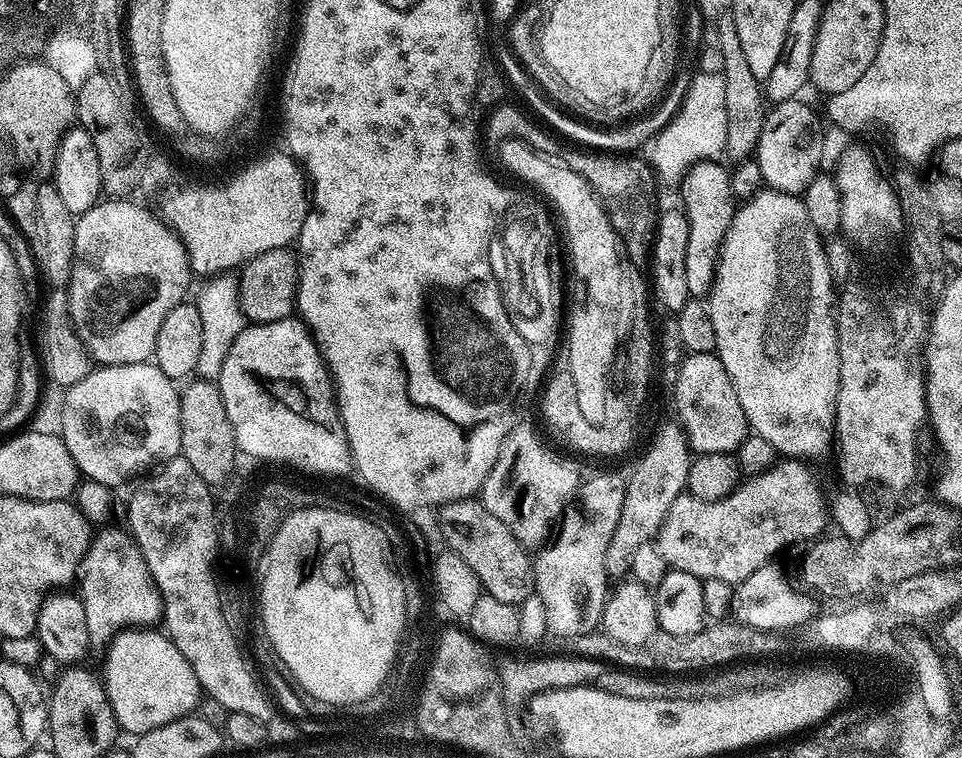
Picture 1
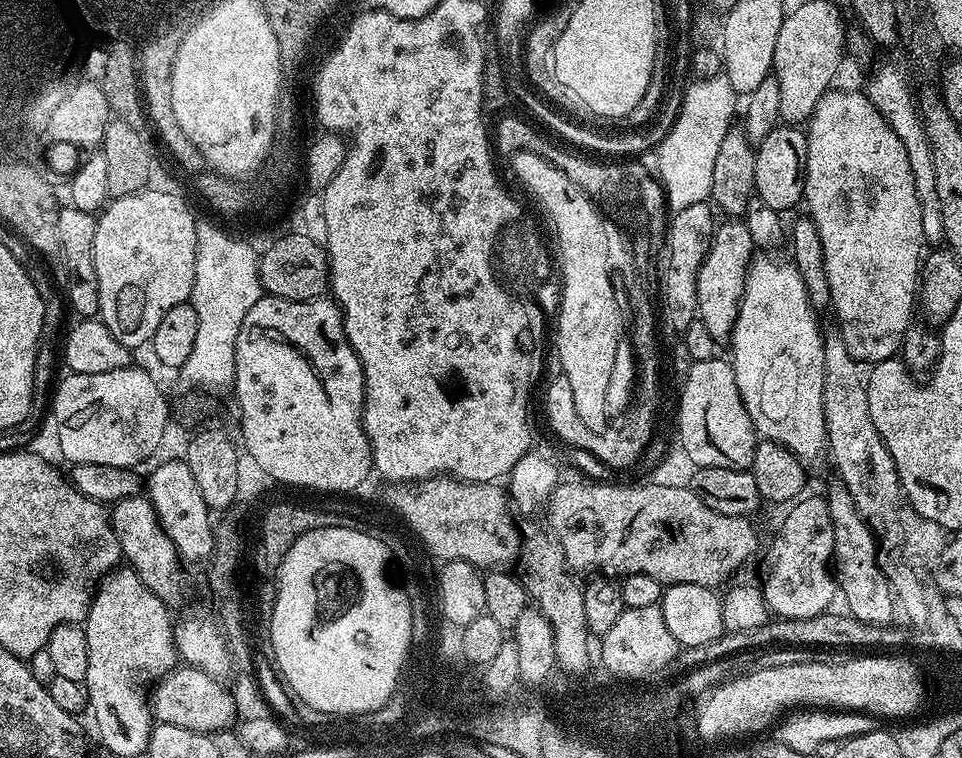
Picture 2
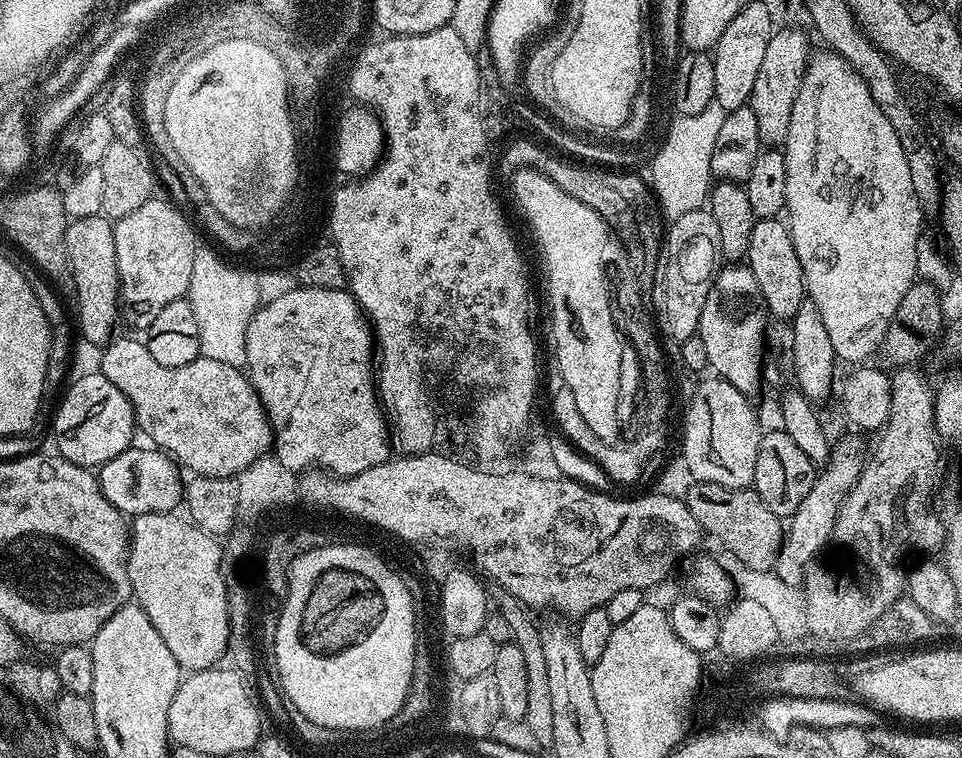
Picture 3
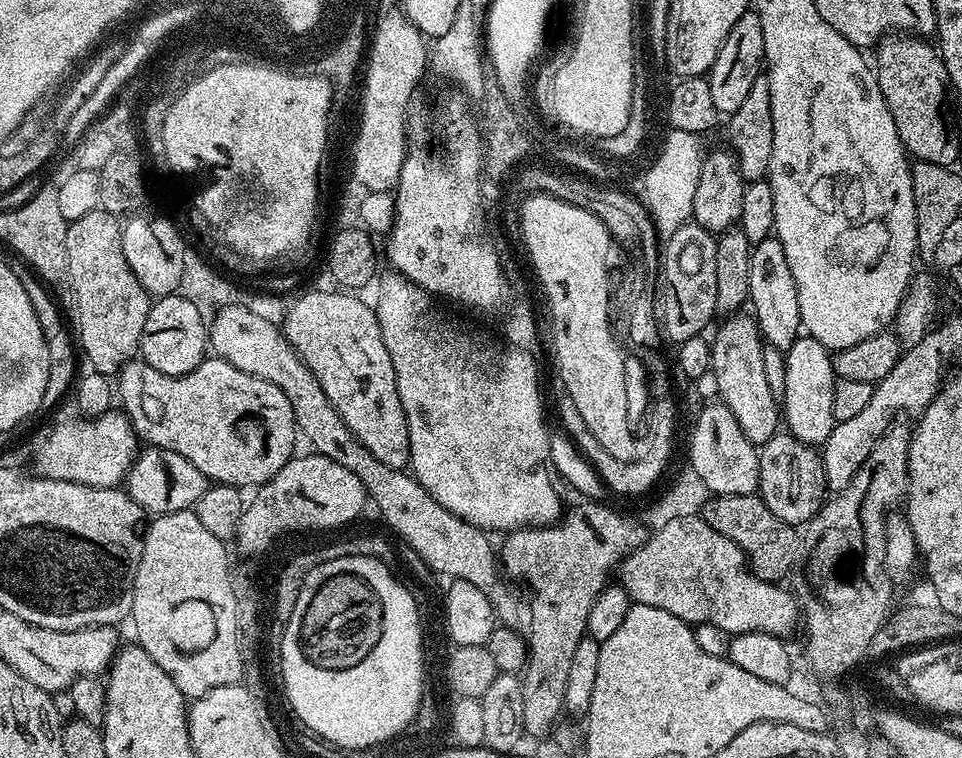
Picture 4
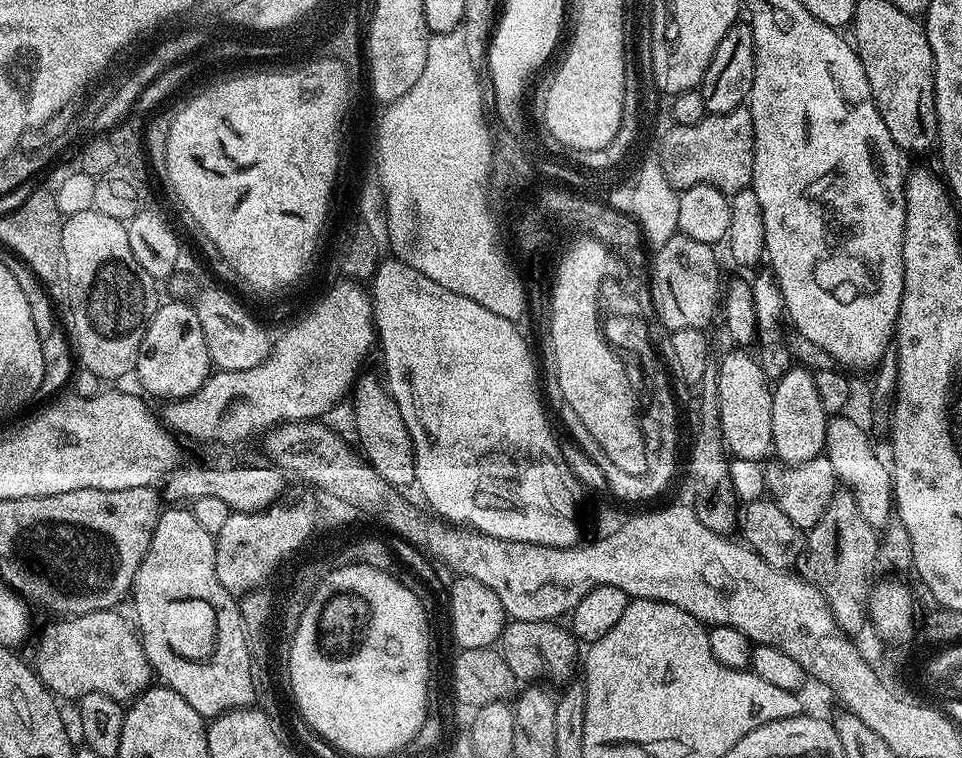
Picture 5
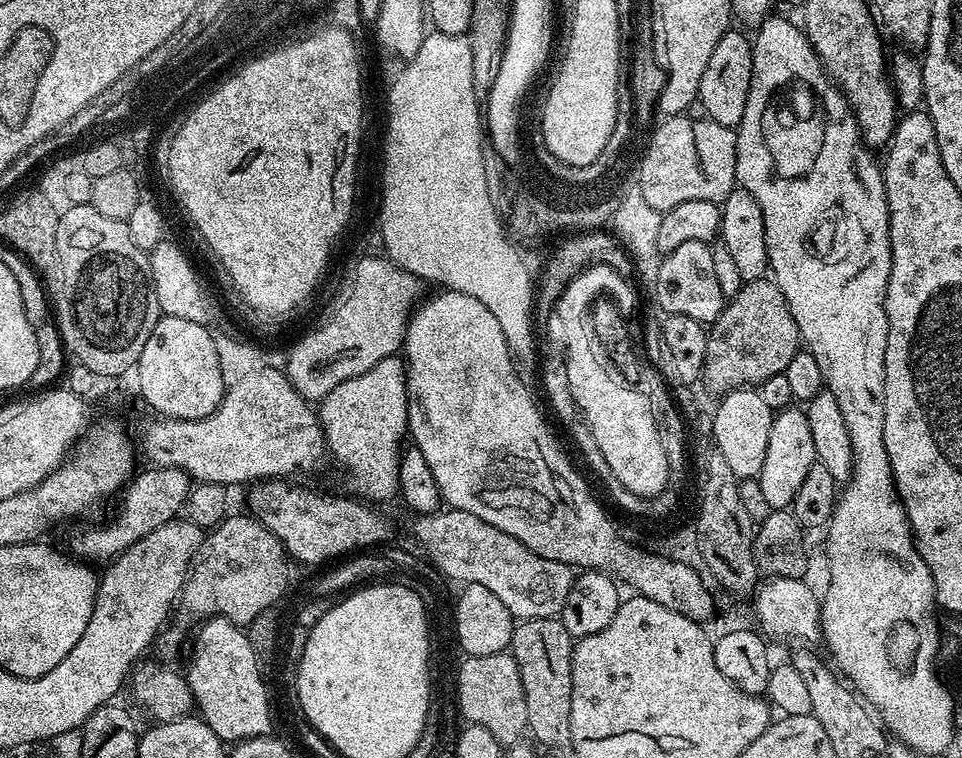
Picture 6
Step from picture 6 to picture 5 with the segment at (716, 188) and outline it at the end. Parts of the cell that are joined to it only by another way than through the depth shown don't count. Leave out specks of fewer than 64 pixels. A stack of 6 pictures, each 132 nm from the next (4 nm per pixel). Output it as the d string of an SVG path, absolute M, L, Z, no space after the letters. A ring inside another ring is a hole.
M741 106L729 112L717 112L694 122L694 126L677 124L669 127L664 145L658 151L664 177L672 187L683 190L690 186L709 184L726 193L741 192L752 183L754 170L754 134L752 114Z

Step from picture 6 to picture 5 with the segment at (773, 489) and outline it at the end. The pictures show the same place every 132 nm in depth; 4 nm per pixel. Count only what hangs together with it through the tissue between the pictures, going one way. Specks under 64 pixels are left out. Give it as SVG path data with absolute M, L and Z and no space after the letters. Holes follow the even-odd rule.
M803 366L792 369L775 381L772 388L772 452L784 466L810 462L824 452L826 426L830 419L818 398L815 375Z

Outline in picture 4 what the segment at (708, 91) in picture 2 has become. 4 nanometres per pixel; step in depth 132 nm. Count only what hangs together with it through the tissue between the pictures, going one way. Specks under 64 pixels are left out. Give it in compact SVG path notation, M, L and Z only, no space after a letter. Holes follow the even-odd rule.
M673 128L667 134L669 136L665 138L656 161L645 170L638 189L640 201L644 203L648 212L655 213L656 204L664 208L662 232L665 237L674 234L674 230L692 220L694 189L698 187L698 174L705 158L705 153L700 152L701 137L697 133Z

